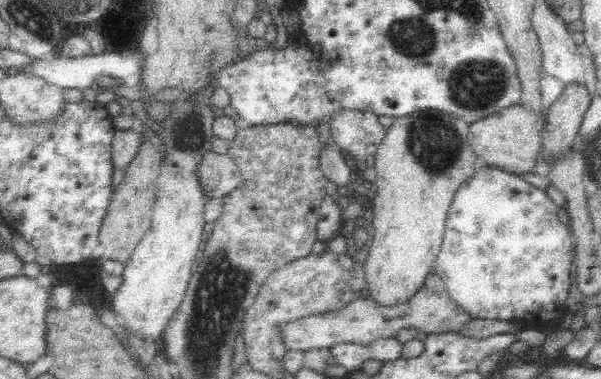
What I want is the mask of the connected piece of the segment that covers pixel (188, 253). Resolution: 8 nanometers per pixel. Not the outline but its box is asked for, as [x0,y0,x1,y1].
[109,89,217,340]

